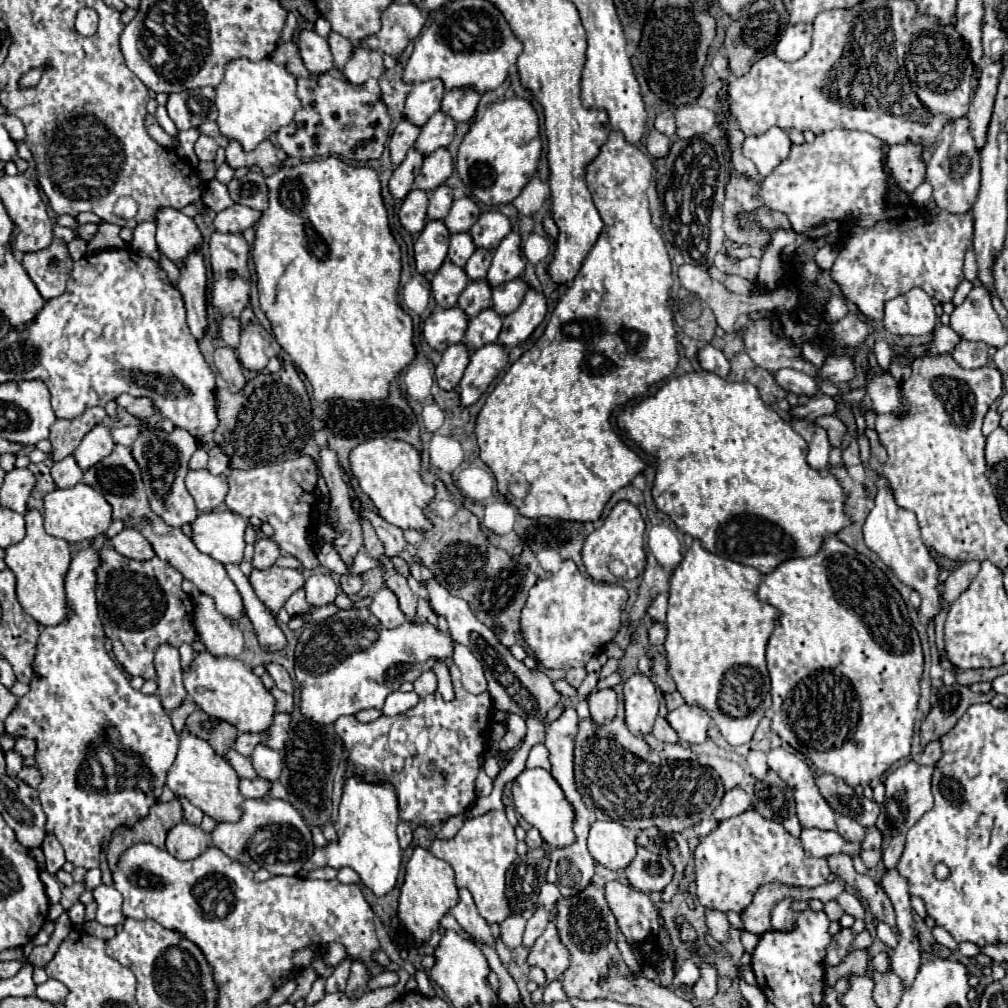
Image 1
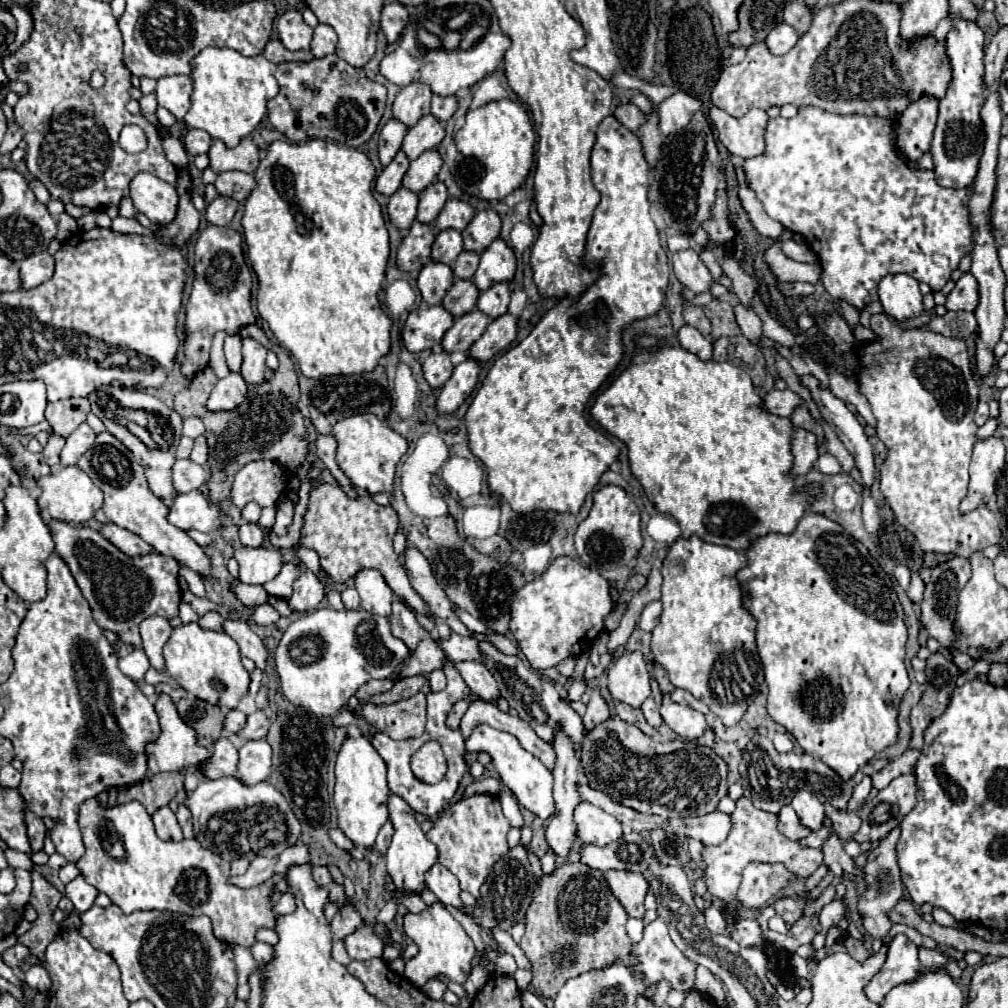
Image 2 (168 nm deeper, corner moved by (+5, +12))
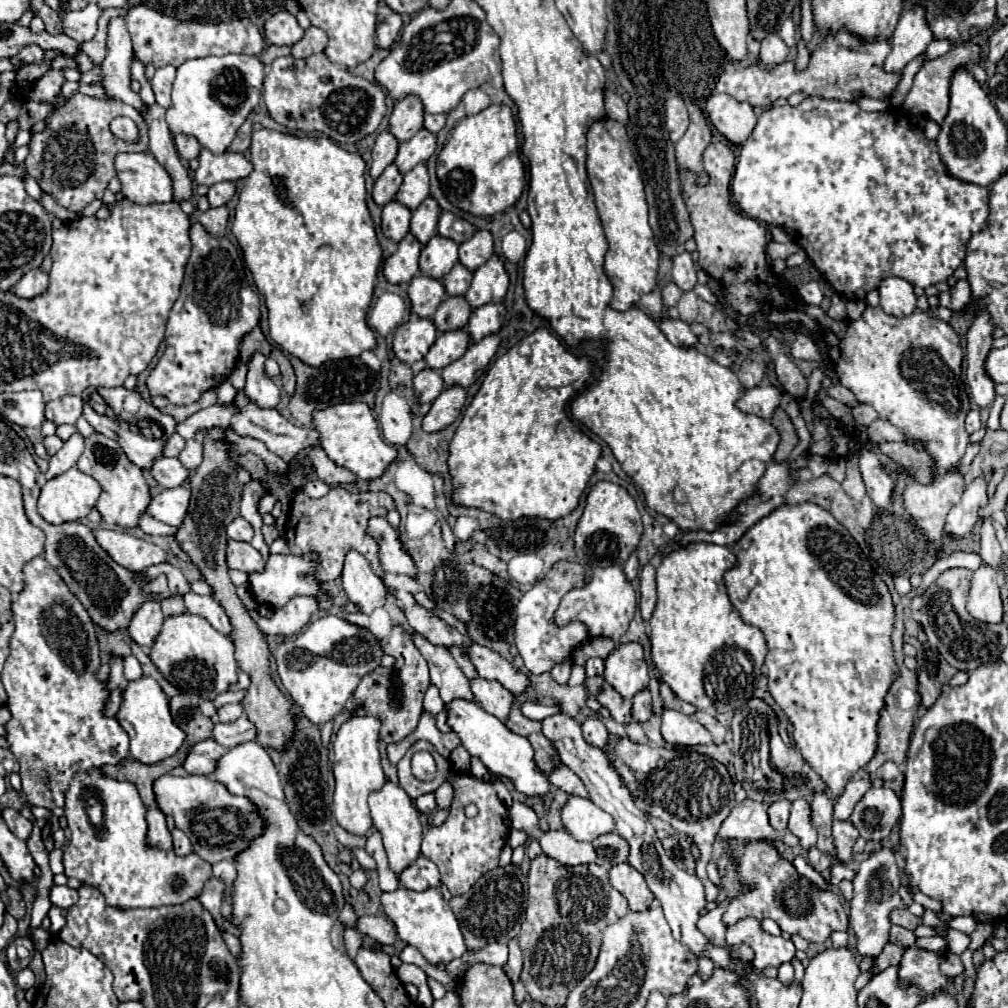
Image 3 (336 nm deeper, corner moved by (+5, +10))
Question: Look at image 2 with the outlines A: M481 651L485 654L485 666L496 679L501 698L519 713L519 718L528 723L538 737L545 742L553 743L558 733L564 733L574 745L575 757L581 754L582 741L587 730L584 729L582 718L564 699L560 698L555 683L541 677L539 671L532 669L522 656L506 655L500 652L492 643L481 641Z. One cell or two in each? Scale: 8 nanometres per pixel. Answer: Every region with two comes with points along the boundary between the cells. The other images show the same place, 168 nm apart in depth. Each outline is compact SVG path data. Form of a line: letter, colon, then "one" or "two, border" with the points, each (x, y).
A: one

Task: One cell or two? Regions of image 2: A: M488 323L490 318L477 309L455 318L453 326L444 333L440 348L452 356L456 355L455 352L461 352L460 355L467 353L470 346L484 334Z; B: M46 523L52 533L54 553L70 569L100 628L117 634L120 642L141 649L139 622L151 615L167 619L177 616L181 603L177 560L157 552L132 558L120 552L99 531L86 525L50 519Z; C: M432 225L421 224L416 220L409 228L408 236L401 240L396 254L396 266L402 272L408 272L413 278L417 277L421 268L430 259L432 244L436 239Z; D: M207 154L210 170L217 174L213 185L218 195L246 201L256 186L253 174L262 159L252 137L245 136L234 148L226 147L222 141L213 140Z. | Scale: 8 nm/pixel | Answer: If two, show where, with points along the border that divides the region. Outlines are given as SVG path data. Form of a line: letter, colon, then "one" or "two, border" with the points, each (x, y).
A: one
B: one
C: one
D: two, border (217, 175), (222, 171), (232, 169), (238, 169), (252, 175)

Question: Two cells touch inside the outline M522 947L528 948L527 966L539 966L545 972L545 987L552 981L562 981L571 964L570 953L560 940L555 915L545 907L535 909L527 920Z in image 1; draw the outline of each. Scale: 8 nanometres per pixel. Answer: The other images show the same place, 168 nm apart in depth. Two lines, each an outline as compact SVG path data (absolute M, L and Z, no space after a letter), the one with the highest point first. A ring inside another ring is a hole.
M539 907L534 910L534 914L531 915L531 918L526 923L522 947L528 948L532 946L532 943L544 932L545 927L550 922L550 917L553 915L545 907Z
M555 915L550 917L544 932L528 947L526 963L530 967L539 966L545 972L545 987L552 981L562 981L571 962L569 950L560 940Z

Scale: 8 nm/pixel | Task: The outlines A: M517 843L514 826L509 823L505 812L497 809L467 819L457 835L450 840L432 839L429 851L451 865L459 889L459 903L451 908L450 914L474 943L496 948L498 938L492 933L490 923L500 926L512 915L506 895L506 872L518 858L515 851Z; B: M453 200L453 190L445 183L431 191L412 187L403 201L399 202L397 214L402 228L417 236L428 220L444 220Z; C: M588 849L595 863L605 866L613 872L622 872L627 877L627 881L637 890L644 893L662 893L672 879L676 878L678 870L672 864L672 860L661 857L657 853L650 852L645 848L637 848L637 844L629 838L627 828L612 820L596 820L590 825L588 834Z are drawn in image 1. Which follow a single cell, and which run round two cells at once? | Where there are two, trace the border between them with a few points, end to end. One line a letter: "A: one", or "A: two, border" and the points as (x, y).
A: two, border (459, 889), (465, 888), (468, 891), (478, 913), (489, 923)
B: two, border (428, 191), (426, 212), (428, 219)
C: two, border (638, 848), (634, 859), (621, 871)

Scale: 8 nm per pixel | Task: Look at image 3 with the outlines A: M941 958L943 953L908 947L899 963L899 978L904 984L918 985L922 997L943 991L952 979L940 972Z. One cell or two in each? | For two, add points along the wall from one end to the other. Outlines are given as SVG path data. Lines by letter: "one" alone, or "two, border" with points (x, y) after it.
A: one

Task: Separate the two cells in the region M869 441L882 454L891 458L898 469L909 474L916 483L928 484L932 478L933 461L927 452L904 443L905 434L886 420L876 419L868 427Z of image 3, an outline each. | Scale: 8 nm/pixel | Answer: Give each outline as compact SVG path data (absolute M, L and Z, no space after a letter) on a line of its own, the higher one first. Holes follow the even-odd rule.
M876 419L868 427L867 435L871 443L904 442L905 434L897 426L886 420Z
M904 442L873 443L882 454L891 458L898 469L909 474L916 483L928 484L932 478L933 461L927 452Z

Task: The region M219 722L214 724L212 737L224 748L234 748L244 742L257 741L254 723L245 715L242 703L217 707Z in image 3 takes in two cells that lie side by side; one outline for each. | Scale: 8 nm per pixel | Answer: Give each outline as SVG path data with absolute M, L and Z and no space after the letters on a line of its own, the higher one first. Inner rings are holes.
M242 703L237 704L226 704L221 707L217 707L217 715L221 723L230 723L234 720L238 720L239 716L242 716L244 713Z
M242 713L238 720L230 723L214 724L212 737L224 748L234 748L244 742L257 741L257 731L254 723L248 720L247 715Z

